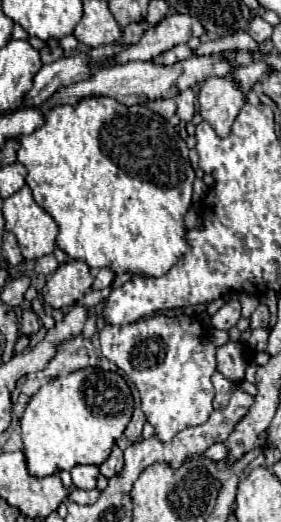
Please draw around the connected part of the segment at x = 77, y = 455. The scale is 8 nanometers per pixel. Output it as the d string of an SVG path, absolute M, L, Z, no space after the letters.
M84 368L68 376L60 376L40 386L40 390L28 400L24 416L20 420L24 458L28 472L32 476L50 476L56 470L70 470L78 464L96 464L100 466L110 456L110 448L122 436L126 424L132 418L132 392L124 376L116 372L106 372L100 368Z

